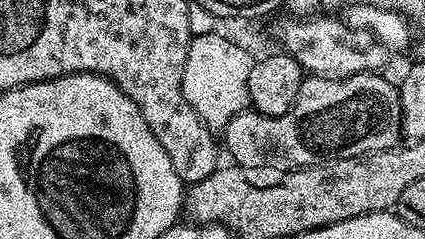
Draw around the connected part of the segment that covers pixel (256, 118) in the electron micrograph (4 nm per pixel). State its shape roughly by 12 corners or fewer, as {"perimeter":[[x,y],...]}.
{"perimeter":[[310,74],[287,113],[239,112],[239,167],[298,171],[398,146],[396,82]]}

